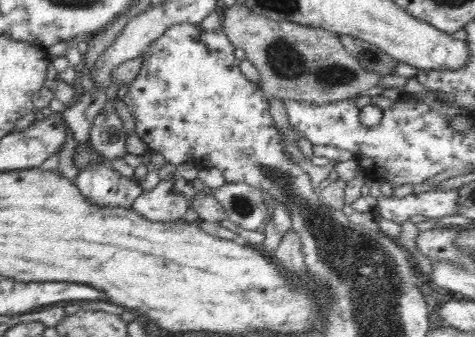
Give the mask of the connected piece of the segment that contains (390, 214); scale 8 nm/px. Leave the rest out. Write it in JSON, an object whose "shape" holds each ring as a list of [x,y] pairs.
{"shape":[[[456,188],[412,193],[402,198],[381,195],[377,197],[374,211],[381,219],[399,224],[406,223],[414,215],[424,215],[434,221],[447,215],[456,215],[459,210],[456,200]]]}

